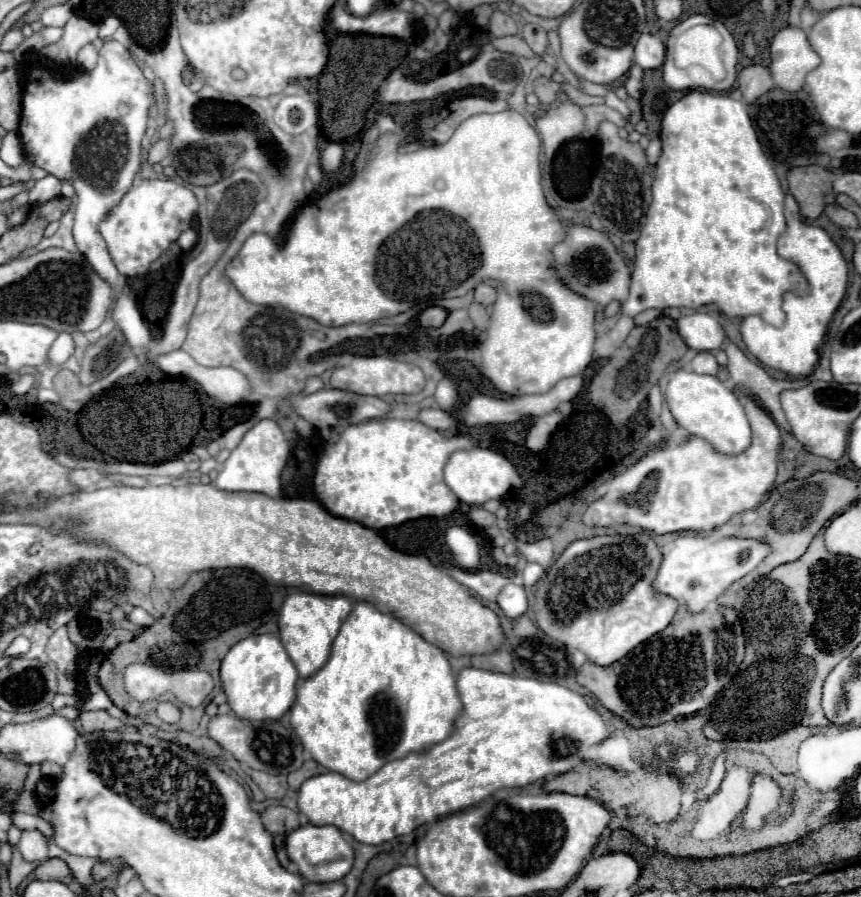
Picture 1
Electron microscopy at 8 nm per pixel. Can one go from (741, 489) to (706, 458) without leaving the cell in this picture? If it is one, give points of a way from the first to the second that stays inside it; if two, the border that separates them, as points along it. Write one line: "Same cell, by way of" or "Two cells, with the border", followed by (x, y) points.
Same cell, by way of (740, 487)

